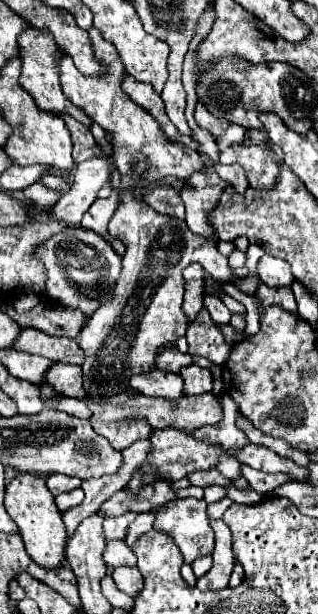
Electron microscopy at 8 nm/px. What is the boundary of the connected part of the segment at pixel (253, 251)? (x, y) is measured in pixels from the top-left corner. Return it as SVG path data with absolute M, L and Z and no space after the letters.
M257 243L255 245L249 245L249 249L247 249L247 269L251 271L251 275L255 275L255 271L257 271L257 259L263 255L265 251L263 251L263 247L259 247Z

